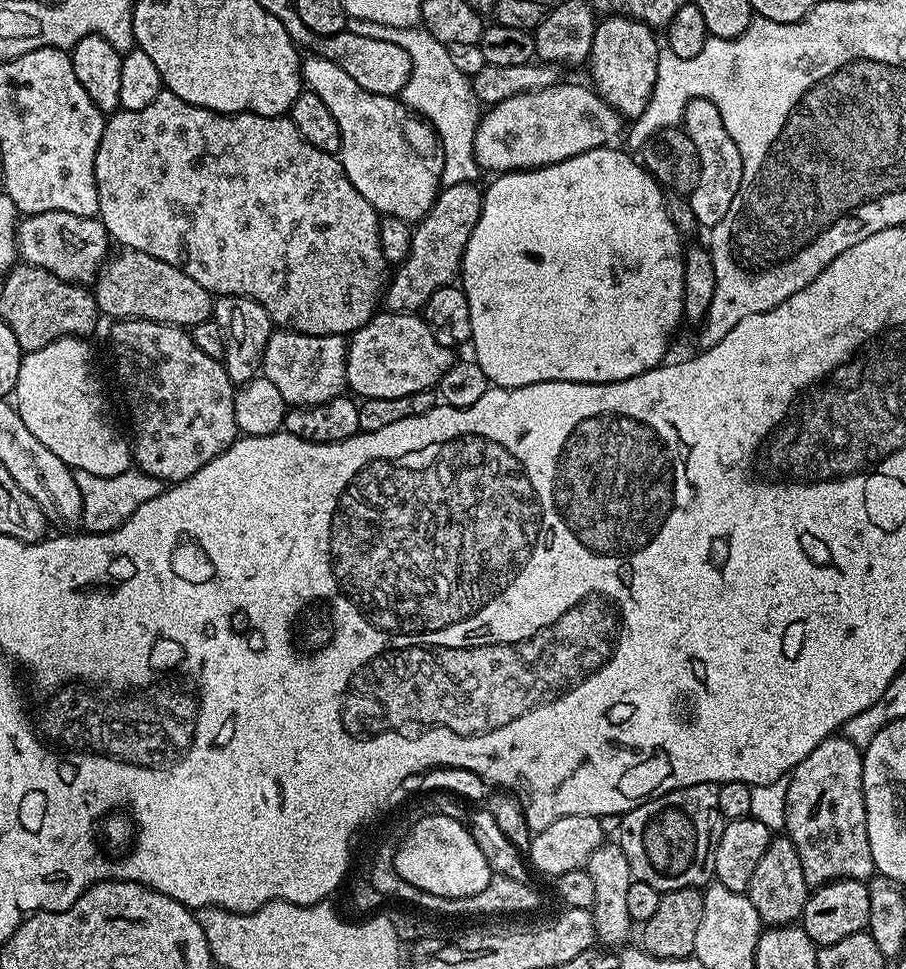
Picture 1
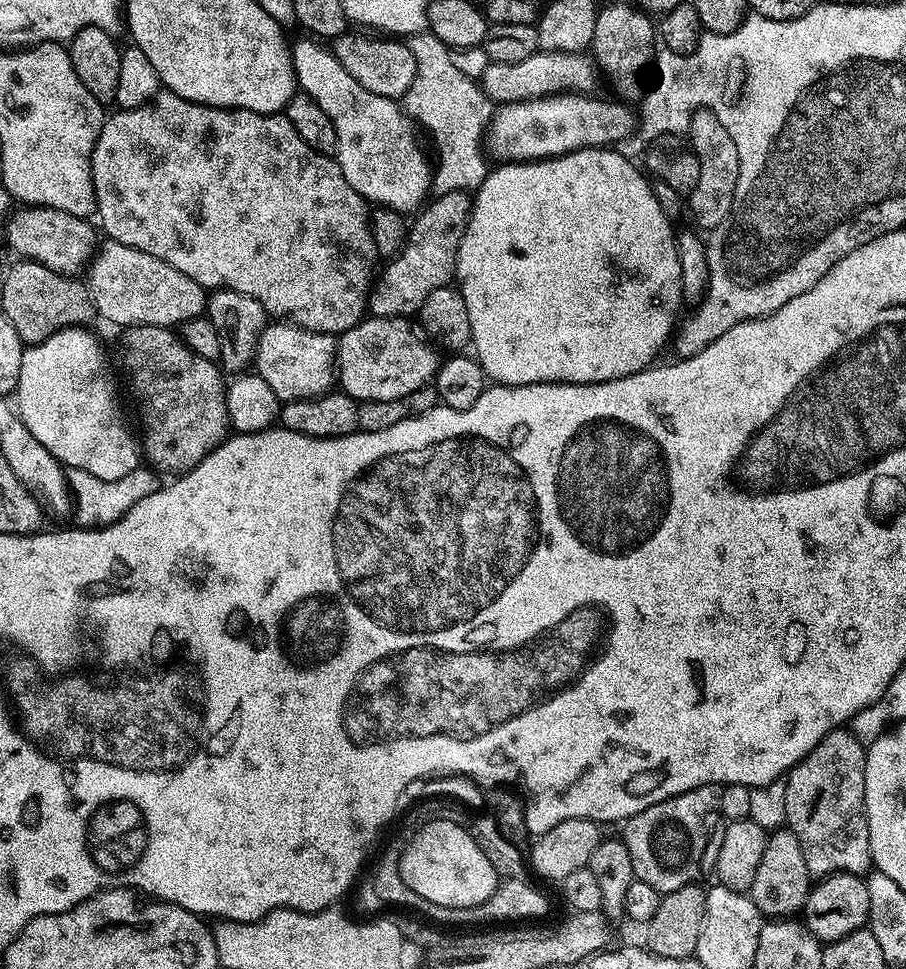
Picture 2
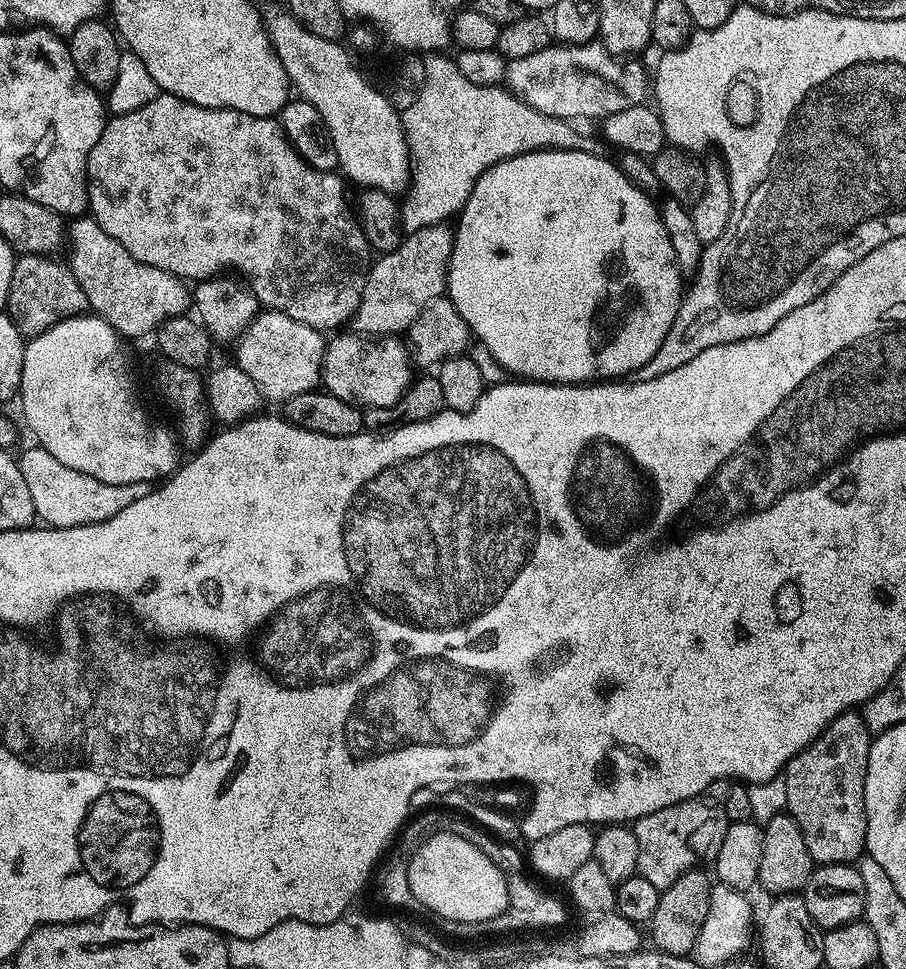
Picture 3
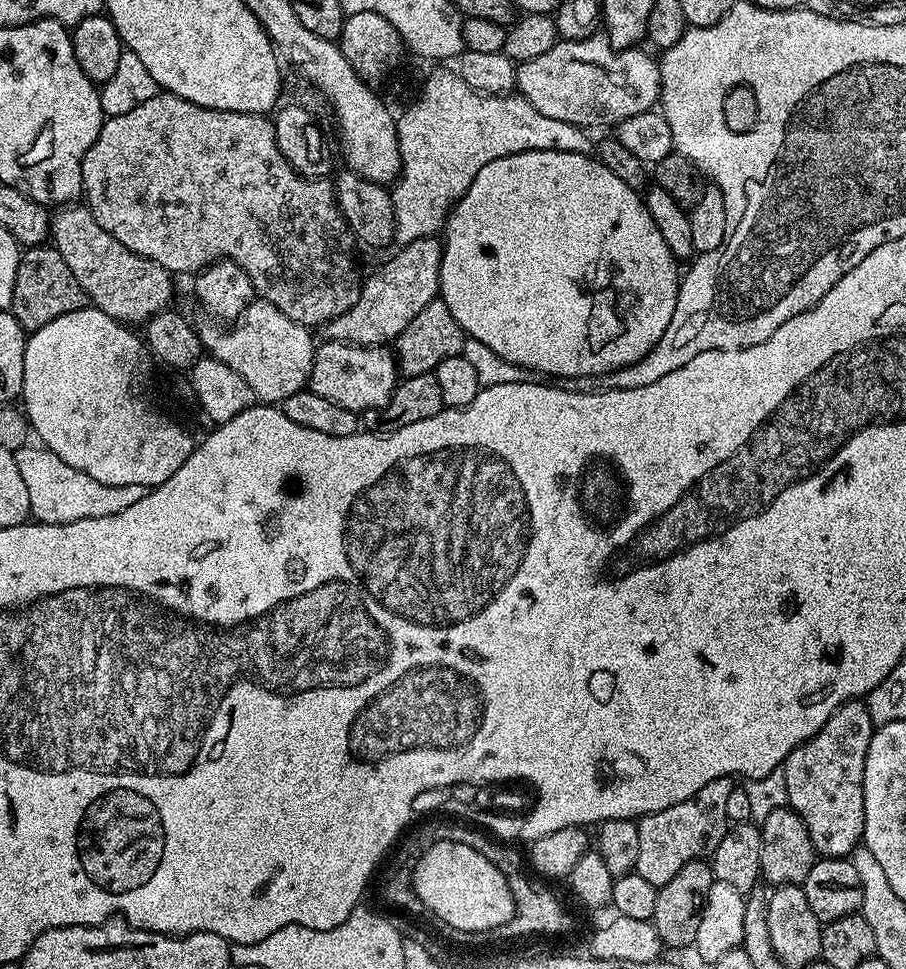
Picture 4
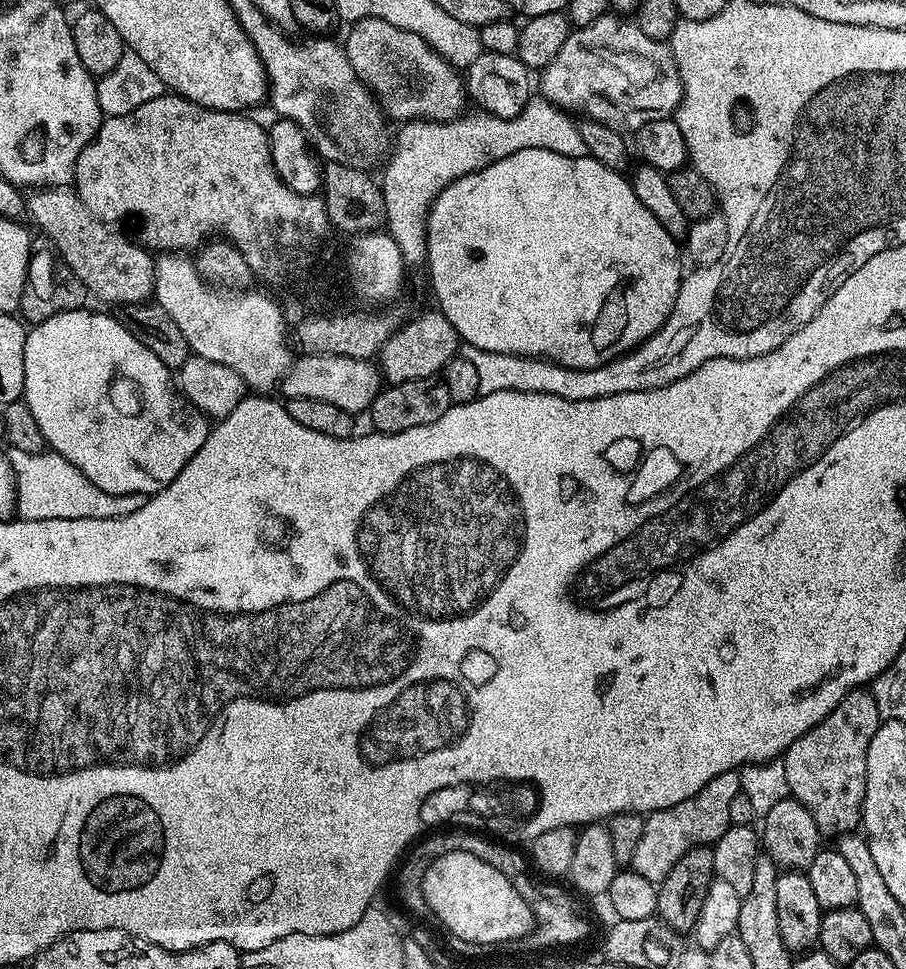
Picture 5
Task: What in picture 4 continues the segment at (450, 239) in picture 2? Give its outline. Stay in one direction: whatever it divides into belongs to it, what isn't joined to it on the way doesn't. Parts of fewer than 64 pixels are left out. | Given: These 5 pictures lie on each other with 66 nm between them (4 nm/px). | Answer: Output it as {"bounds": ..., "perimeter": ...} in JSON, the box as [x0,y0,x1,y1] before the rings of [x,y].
{"bounds":[322,235,443,345],"perimeter":[[[435,235],[423,236],[414,242],[397,247],[395,250],[397,252],[393,254],[392,260],[386,261],[369,280],[367,277],[361,283],[358,302],[354,302],[354,306],[350,306],[350,310],[346,310],[346,314],[329,320],[327,324],[323,325],[322,332],[325,332],[323,335],[327,339],[346,340],[349,344],[387,345],[389,342],[395,341],[396,337],[402,334],[402,330],[406,330],[406,326],[410,326],[410,322],[414,322],[414,318],[418,318],[418,314],[422,314],[422,310],[426,310],[426,306],[431,300],[439,297],[443,243]]]}

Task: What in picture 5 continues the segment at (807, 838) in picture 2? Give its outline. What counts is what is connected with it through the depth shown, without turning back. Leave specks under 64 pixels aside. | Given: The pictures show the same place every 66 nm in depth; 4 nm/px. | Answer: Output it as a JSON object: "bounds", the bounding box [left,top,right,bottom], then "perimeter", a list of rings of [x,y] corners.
{"bounds":[783,688,882,838],"perimeter":[[[853,688],[822,722],[818,722],[818,726],[802,734],[802,738],[793,742],[783,754],[791,799],[810,810],[818,830],[825,837],[841,838],[861,827],[866,794],[866,754],[870,750],[870,738],[874,738],[881,723],[882,717],[871,691]]]}

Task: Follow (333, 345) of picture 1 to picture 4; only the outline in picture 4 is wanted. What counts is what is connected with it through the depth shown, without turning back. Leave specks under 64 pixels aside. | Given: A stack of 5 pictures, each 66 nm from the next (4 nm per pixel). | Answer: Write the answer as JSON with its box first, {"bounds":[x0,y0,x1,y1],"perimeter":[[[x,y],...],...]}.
{"bounds":[198,298,318,406],"perimeter":[[[259,298],[229,327],[232,328],[229,332],[219,332],[215,323],[207,323],[201,323],[198,328],[201,345],[205,349],[212,348],[211,355],[215,359],[242,374],[257,401],[280,406],[290,394],[305,391],[318,347],[305,325],[286,318],[282,310]]]}

